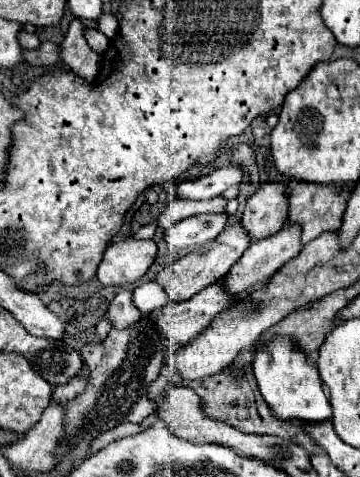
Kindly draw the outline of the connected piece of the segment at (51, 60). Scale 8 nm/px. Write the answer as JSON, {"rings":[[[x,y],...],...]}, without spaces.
{"rings":[[[43,42],[35,52],[25,50],[25,62],[33,66],[51,66],[61,62],[61,48],[53,42]]]}

